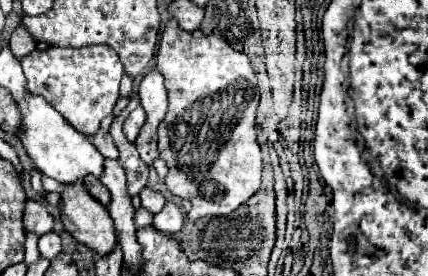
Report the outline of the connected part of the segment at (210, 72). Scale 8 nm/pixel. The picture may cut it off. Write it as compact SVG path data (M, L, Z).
M171 18L167 22L163 34L161 34L159 52L157 52L157 68L165 76L165 88L167 88L167 94L169 94L169 110L167 110L165 120L159 126L159 154L169 166L169 174L165 178L165 184L167 184L171 194L175 194L179 198L185 198L185 200L191 200L193 208L189 212L189 220L199 220L203 216L227 216L233 210L237 210L241 204L245 204L261 186L263 158L261 158L261 148L257 144L257 134L255 134L255 114L257 114L257 106L259 106L259 86L257 86L257 76L255 76L255 70L251 66L251 60L243 52L233 50L223 38L219 38L215 34L211 34L211 36L201 34L199 36L199 34L185 32L185 30L179 28L177 20Z

